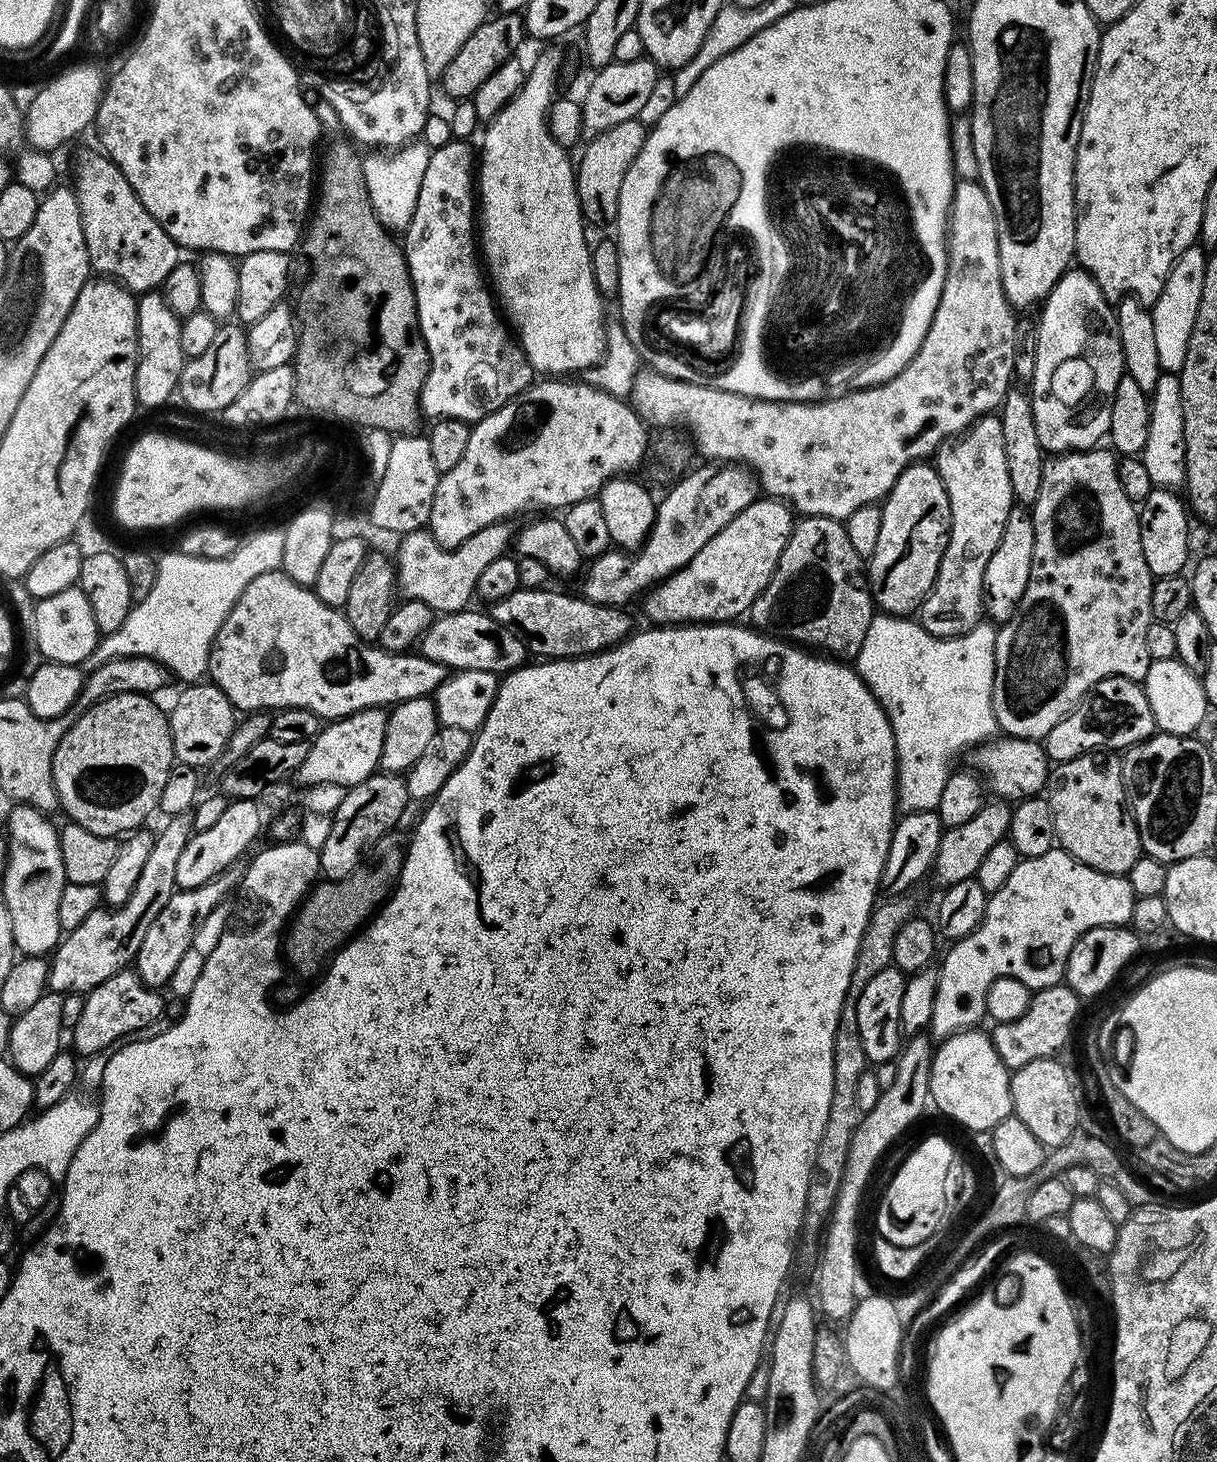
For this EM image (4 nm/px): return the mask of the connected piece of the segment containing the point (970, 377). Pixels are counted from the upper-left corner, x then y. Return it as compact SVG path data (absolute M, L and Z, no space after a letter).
M960 178L956 181L956 189L952 191L952 209L948 211L948 269L942 286L942 298L938 298L938 310L934 310L930 330L926 330L926 338L922 338L922 346L918 346L918 354L914 354L910 363L894 378L881 384L848 390L843 394L832 394L819 402L805 402L802 400L752 400L748 396L711 388L688 378L676 380L673 376L665 376L659 370L653 370L653 372L642 370L636 375L630 403L645 425L661 424L664 430L668 430L671 429L668 427L675 420L681 420L692 431L691 439L694 441L699 455L701 452L702 455L708 456L704 458L712 462L739 462L747 466L754 473L759 487L763 491L764 488L768 491L765 493L769 497L787 502L797 513L804 516L825 516L847 522L858 509L865 508L867 504L883 501L884 497L888 495L888 491L894 486L894 482L898 482L898 474L902 474L902 470L906 470L917 462L927 461L944 441L959 436L961 432L967 432L973 422L981 420L983 416L995 413L1004 403L1006 394L1014 384L1014 330L1017 317L1012 303L1006 298L1006 290L1002 288L1002 270L998 258L998 230L996 229L994 210L990 206L990 198L984 187L975 179Z

